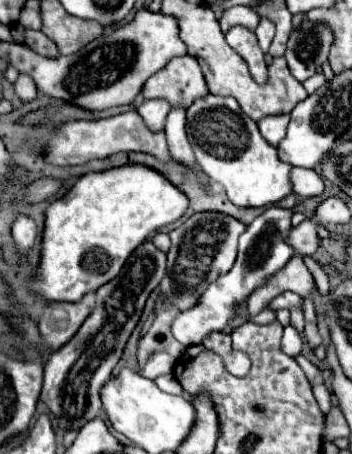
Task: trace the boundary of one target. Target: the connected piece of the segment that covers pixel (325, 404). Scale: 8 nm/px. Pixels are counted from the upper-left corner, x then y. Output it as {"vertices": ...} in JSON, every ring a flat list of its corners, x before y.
{"vertices":[[317,383,317,385,313,385,313,395,315,395,321,411,327,413,331,407,331,391,323,383]]}

